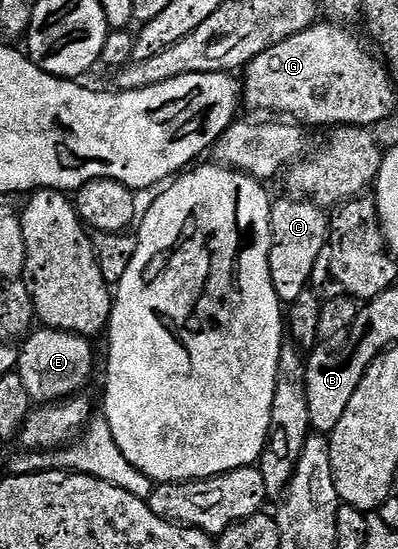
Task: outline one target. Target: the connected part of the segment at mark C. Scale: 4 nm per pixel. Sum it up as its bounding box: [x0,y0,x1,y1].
[269,196,330,304]

